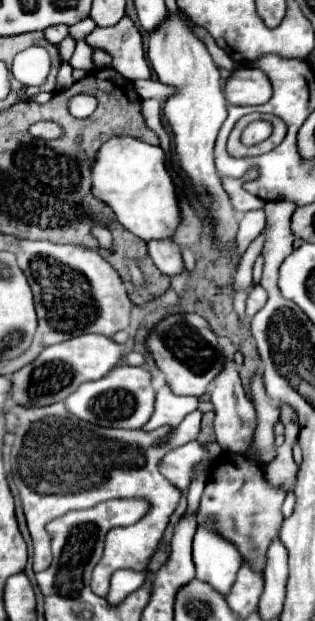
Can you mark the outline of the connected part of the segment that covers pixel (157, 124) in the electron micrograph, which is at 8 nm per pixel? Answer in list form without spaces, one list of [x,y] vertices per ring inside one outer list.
[[[145,99],[141,101],[141,115],[147,123],[147,127],[151,131],[155,131],[155,135],[159,137],[159,145],[165,153],[169,153],[169,147],[171,147],[171,139],[167,135],[167,131],[163,129],[163,123],[161,123],[161,117],[159,117],[159,109],[161,109],[161,101],[159,99]]]

